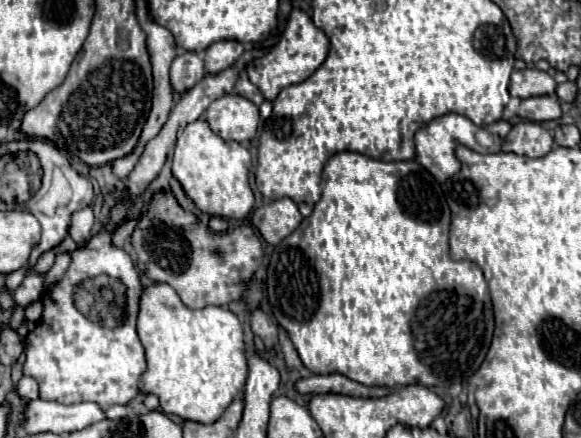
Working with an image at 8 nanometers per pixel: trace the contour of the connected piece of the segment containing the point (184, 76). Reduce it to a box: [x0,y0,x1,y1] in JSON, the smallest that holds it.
[171,52,205,92]

